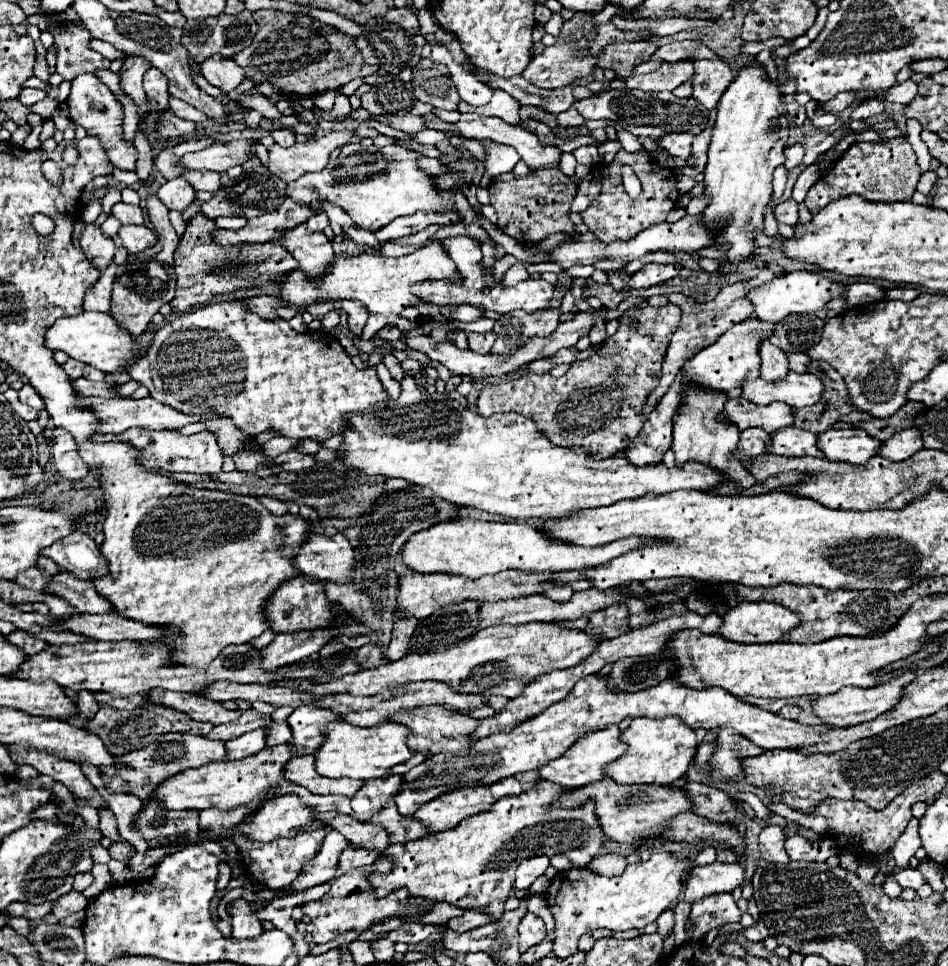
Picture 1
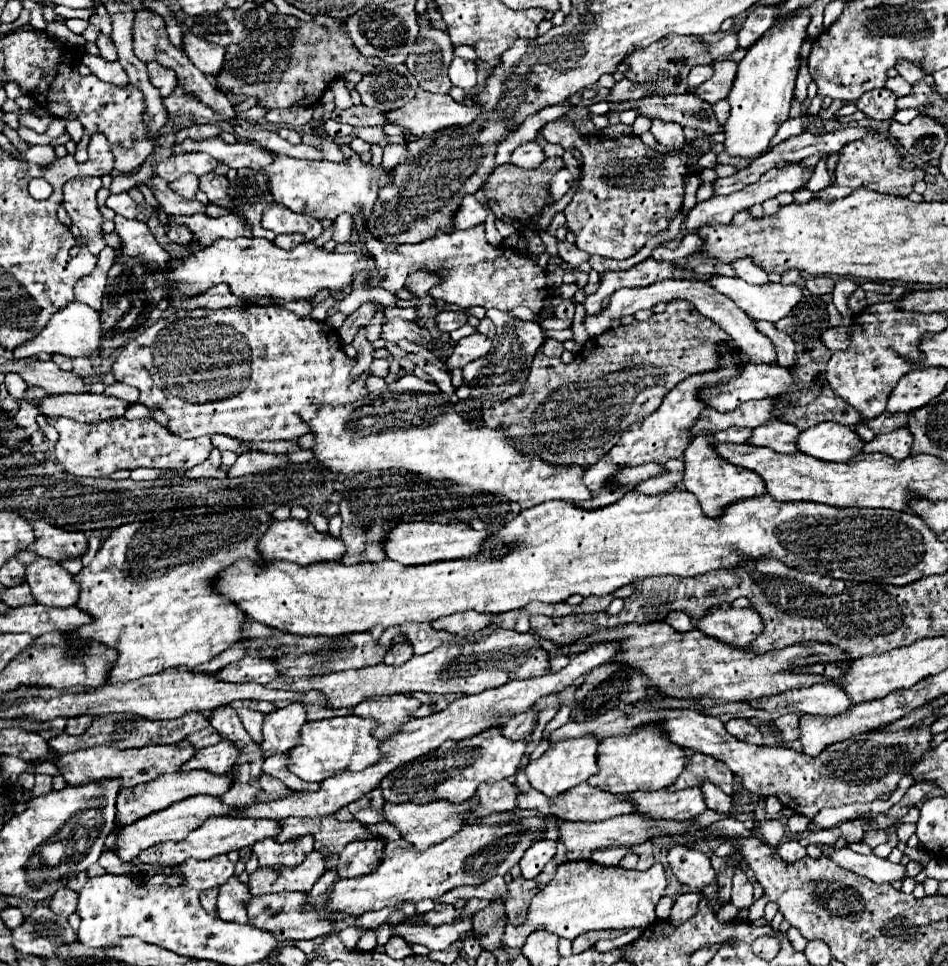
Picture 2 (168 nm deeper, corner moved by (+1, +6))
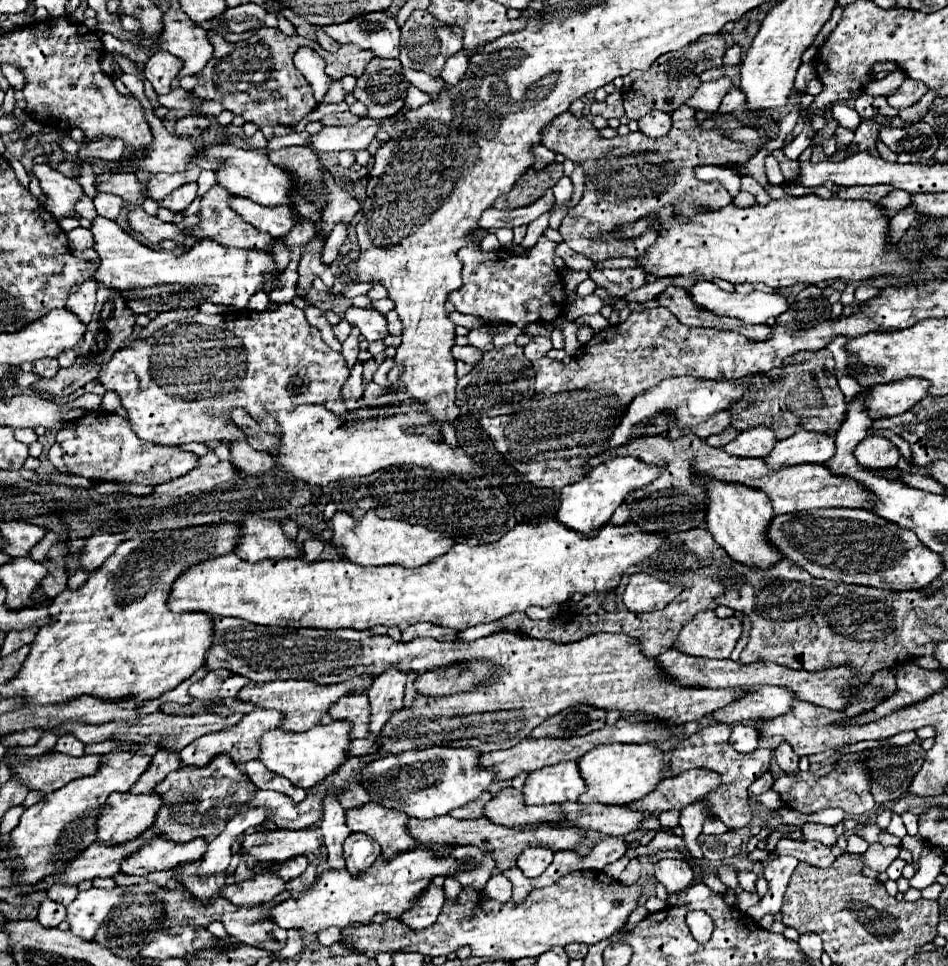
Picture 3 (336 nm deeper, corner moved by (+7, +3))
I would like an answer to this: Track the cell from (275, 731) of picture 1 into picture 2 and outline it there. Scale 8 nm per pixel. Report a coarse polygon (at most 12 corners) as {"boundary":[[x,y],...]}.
{"boundary":[[237,709],[247,733],[261,743],[263,713]]}

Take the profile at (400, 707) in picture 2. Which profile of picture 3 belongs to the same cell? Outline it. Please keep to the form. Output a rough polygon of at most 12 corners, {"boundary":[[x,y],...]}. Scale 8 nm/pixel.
{"boundary":[[365,694],[343,696],[333,720],[353,724],[351,738],[369,736],[371,706]]}

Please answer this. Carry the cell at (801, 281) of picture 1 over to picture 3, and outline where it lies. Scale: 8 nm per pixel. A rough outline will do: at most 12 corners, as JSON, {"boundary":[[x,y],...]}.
{"boundary":[[695,282],[693,302],[719,316],[765,324],[783,314],[787,298],[773,292],[725,292]]}

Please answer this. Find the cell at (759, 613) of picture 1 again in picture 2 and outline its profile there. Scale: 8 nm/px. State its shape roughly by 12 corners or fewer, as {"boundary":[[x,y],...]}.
{"boundary":[[751,609],[713,611],[699,619],[707,637],[747,647],[763,621]]}

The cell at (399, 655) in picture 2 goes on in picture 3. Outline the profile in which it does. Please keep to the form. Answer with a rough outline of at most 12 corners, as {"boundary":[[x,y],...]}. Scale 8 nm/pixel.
{"boundary":[[391,666],[375,678],[371,732],[401,710],[407,676]]}

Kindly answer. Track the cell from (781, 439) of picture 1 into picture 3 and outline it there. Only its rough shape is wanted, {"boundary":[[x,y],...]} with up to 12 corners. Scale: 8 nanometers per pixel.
{"boundary":[[771,428],[743,430],[723,450],[735,456],[765,458],[777,438]]}

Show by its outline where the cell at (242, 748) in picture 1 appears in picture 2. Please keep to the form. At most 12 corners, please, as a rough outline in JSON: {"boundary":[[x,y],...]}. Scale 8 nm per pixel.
{"boundary":[[233,741],[199,749],[183,771],[229,773],[239,749]]}

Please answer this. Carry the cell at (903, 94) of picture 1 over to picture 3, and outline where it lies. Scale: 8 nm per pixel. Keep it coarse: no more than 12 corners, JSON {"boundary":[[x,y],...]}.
{"boundary":[[901,70],[883,80],[871,80],[865,88],[873,96],[891,96],[903,84]]}

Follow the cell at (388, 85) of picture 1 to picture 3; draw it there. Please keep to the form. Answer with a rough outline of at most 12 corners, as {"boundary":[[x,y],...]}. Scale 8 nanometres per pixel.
{"boundary":[[373,58],[353,96],[369,118],[401,110],[409,82],[399,60]]}

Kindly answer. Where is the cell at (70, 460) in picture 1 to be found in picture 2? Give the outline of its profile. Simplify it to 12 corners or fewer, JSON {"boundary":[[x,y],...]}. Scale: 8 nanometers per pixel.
{"boundary":[[153,417],[55,421],[55,457],[75,477],[191,469],[209,437]]}

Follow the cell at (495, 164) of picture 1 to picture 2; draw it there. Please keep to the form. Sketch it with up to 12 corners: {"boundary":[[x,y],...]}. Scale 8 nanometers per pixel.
{"boundary":[[537,141],[517,147],[511,163],[537,169],[547,157]]}

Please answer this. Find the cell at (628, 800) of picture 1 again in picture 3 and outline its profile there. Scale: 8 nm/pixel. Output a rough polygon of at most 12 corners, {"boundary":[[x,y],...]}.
{"boundary":[[503,788],[485,816],[503,826],[565,822],[559,804],[527,806],[523,792]]}

